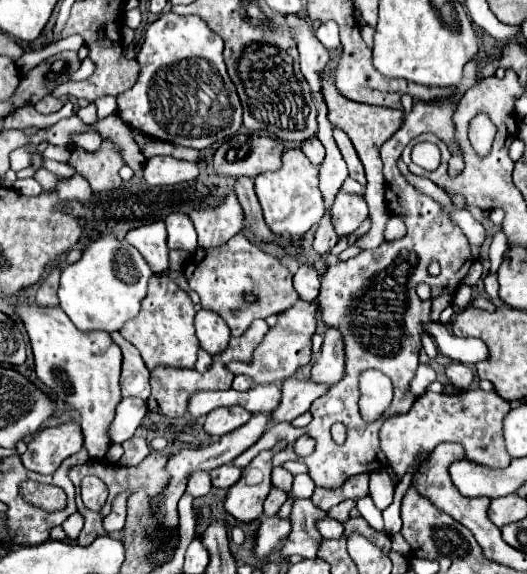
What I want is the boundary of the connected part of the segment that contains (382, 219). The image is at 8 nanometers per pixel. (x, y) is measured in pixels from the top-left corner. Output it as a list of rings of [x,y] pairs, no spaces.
[[[328,67],[320,75],[320,93],[322,93],[322,99],[324,99],[326,107],[328,107],[328,121],[334,127],[342,129],[350,137],[350,141],[354,143],[354,147],[356,147],[356,151],[360,155],[360,161],[364,163],[364,169],[366,169],[368,185],[366,185],[364,199],[368,203],[368,211],[370,211],[368,217],[370,217],[372,227],[364,235],[364,239],[358,241],[358,247],[362,247],[362,249],[378,247],[384,241],[384,227],[386,227],[386,219],[388,219],[387,204],[384,200],[386,184],[380,148],[386,142],[386,139],[390,139],[390,135],[394,135],[394,131],[398,131],[398,127],[402,125],[402,111],[390,109],[390,107],[376,107],[376,105],[356,103],[356,101],[352,101],[348,97],[340,95],[338,89],[334,87],[334,75],[332,75],[332,71]]]

